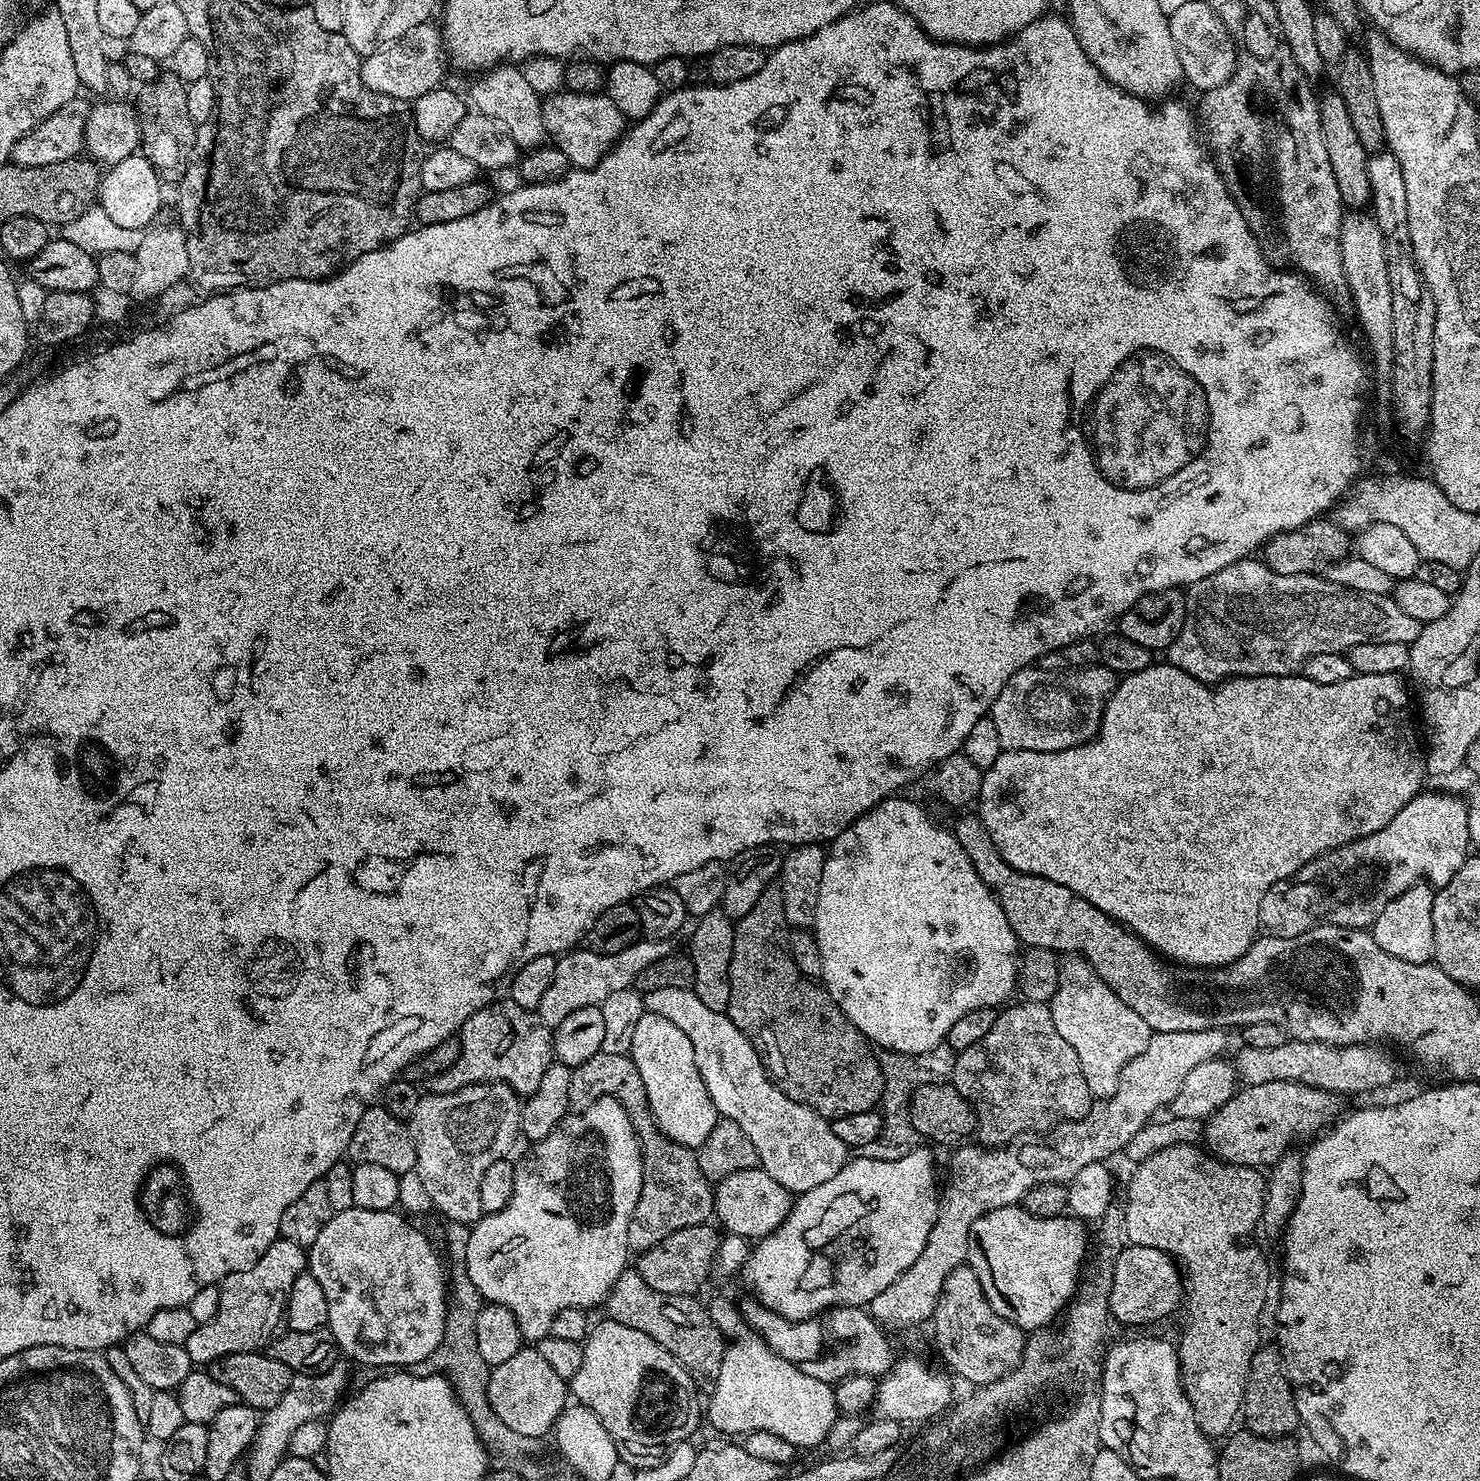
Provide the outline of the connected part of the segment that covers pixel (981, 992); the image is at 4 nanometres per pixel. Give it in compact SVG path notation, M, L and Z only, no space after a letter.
M893 794L887 800L883 800L878 806L874 806L866 814L862 814L853 824L846 830L842 830L842 834L838 834L838 838L831 841L830 847L827 849L824 857L824 869L822 870L822 886L818 890L818 910L816 911L816 922L814 925L814 935L816 944L821 951L822 956L822 987L828 992L828 997L842 1010L842 1014L846 1014L846 1018L850 1018L850 1022L854 1022L854 1026L858 1026L858 1030L870 1041L877 1049L888 1049L890 1051L900 1051L902 1054L922 1055L924 1053L935 1053L948 1039L948 1031L950 1026L954 1026L954 1022L958 1022L958 1018L962 1018L962 1014L970 1014L970 1010L978 1010L979 1008L995 1008L999 1009L1005 1002L1013 999L1012 991L1015 993L1018 988L1018 973L1020 970L1020 955L1022 945L1016 939L1014 930L1010 928L1010 922L1006 920L1006 914L1002 912L1002 906L998 902L998 898L988 889L986 882L982 882L982 878L978 878L978 870L974 870L974 862L970 862L970 858L966 858L966 850L962 850L962 846L958 842L955 831L939 828L932 821L932 816L920 804L915 804L912 800L903 800L903 795Z

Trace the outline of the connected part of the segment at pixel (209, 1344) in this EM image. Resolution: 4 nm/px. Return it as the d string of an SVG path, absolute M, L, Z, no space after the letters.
M276 1239L273 1244L250 1266L230 1274L218 1287L218 1310L205 1324L197 1324L194 1334L183 1344L193 1365L207 1366L226 1354L259 1352L271 1345L285 1323L284 1307L294 1280L306 1271L308 1252L298 1242Z

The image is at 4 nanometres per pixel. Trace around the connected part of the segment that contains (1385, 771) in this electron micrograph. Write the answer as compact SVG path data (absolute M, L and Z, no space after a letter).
M1153 662L1146 669L1125 675L1117 683L1115 691L1112 692L1112 697L1108 699L1108 705L1104 707L1104 717L1100 720L1100 731L1091 740L1087 740L1085 744L1057 752L1039 752L1038 750L1014 750L1013 752L1005 750L1001 752L998 762L994 762L994 766L983 769L984 777L982 778L982 790L978 801L978 815L980 821L986 826L986 830L990 830L990 838L994 838L994 846L998 846L1002 858L1006 862L1010 862L1010 866L1014 866L1014 870L1022 870L1026 874L1050 878L1050 882L1058 882L1062 886L1066 886L1074 894L1086 898L1086 902L1098 906L1098 910L1102 910L1110 918L1114 918L1119 924L1123 924L1128 931L1136 933L1153 952L1175 962L1177 965L1194 968L1220 968L1224 964L1242 958L1242 954L1246 954L1246 950L1250 950L1250 946L1261 935L1258 906L1262 903L1262 894L1266 894L1266 890L1270 890L1270 886L1274 886L1280 880L1295 877L1294 874L1299 868L1305 867L1304 869L1307 869L1313 861L1323 856L1324 853L1382 830L1382 826L1386 826L1386 822L1390 822L1390 818L1394 818L1394 814L1398 814L1398 810L1402 810L1402 806L1406 806L1406 802L1410 802L1415 796L1419 796L1425 787L1425 749L1422 747L1422 740L1418 735L1417 721L1416 724L1412 721L1414 708L1413 705L1412 708L1408 705L1408 688L1400 679L1401 677L1397 674L1354 674L1350 678L1346 678L1346 682L1323 684L1322 682L1314 682L1303 674L1233 676L1230 680L1221 680L1215 686L1209 686L1201 684L1199 680L1190 674L1186 674L1186 670L1178 670L1173 664Z

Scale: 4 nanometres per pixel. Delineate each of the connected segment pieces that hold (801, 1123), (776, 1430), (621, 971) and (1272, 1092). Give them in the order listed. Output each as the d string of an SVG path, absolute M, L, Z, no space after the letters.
M668 986L666 990L650 990L643 993L644 1007L654 1014L662 1014L662 1018L670 1018L674 1026L682 1026L686 1038L690 1038L690 1046L694 1046L694 1060L698 1062L698 1074L702 1074L702 1082L706 1082L706 1090L714 1102L717 1113L725 1120L738 1122L742 1130L746 1130L746 1138L754 1142L754 1150L758 1150L760 1167L766 1169L774 1182L782 1182L786 1190L793 1194L799 1194L806 1190L814 1190L814 1186L822 1186L850 1159L850 1150L834 1134L831 1123L825 1116L820 1116L810 1106L802 1106L794 1102L777 1086L769 1077L764 1061L756 1053L756 1048L734 1026L734 1022L728 1015L716 1010L710 1010L710 1006L702 1003L702 998L692 988L679 988Z
M720 1298L714 1299L711 1303L707 1305L708 1313L711 1316L711 1321L714 1322L716 1326L718 1326L721 1333L724 1334L725 1339L731 1340L731 1342L725 1347L722 1367L719 1371L718 1378L716 1379L716 1383L713 1384L710 1395L711 1398L708 1402L706 1402L706 1420L708 1420L711 1426L718 1432L722 1432L724 1434L736 1434L738 1436L745 1436L748 1433L753 1432L754 1430L765 1430L769 1431L772 1434L781 1435L782 1438L786 1440L786 1442L790 1442L791 1445L795 1446L797 1450L804 1450L804 1448L814 1448L821 1444L821 1446L827 1441L828 1434L833 1426L836 1424L837 1420L840 1416L840 1411L836 1402L836 1393L833 1385L829 1381L824 1381L818 1378L812 1378L810 1374L806 1374L800 1368L794 1366L789 1360L781 1358L764 1340L760 1339L760 1336L751 1330L747 1321L744 1319L741 1309L737 1306L737 1308L728 1300L722 1300Z
M642 938L626 950L618 950L618 954L594 954L583 950L563 953L556 961L554 982L550 982L538 1009L541 1022L555 1030L568 1015L574 1014L574 1010L582 1010L582 1006L598 1006L603 1000L610 998L610 994L633 987L642 970L669 955L668 947L669 941Z
M1298 1082L1249 1084L1237 1090L1214 1115L1208 1117L1203 1125L1207 1151L1226 1164L1263 1169L1287 1153L1295 1140L1311 1142L1331 1128L1341 1119L1340 1104L1341 1097L1332 1092Z

